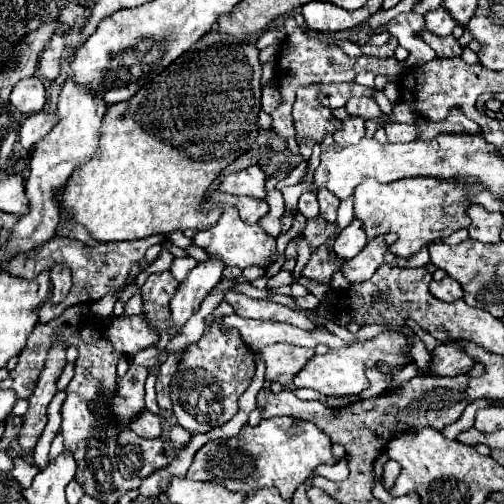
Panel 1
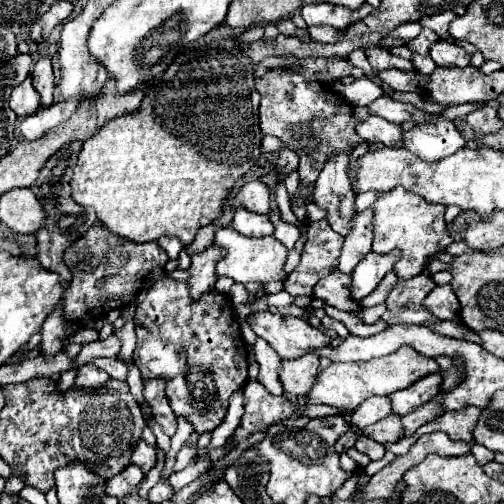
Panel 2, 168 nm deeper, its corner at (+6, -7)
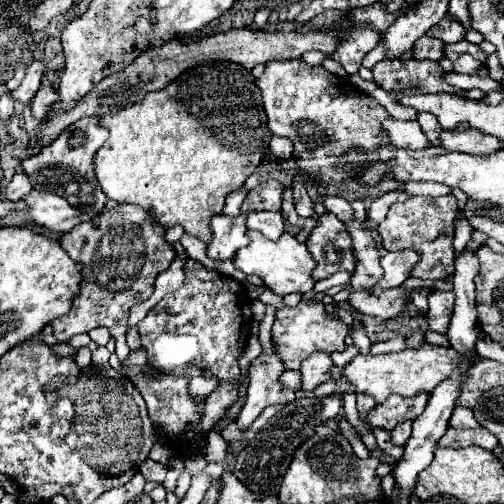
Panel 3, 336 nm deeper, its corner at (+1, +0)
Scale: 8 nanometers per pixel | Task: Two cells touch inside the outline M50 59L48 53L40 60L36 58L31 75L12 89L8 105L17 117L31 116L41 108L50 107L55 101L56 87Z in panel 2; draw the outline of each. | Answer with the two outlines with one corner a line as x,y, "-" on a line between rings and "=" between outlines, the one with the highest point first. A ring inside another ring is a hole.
50,54
42,56
40,60
36,58
31,69
31,77
34,88
40,97
41,108
50,107
55,101
56,95
53,68
50,60
=
31,75
27,76
20,85
12,89
9,97
9,108
17,117
27,117
41,109
40,97
34,88

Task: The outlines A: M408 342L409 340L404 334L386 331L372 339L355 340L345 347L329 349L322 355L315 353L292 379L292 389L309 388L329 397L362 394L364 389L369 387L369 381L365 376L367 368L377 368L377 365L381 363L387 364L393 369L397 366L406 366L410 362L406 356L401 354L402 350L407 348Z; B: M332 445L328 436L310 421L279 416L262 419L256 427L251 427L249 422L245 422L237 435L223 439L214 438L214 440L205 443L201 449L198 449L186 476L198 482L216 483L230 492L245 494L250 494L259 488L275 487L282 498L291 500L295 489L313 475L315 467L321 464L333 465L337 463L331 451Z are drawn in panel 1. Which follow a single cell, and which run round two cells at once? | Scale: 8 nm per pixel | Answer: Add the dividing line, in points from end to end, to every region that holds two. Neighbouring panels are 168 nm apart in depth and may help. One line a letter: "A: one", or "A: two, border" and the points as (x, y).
A: one
B: one

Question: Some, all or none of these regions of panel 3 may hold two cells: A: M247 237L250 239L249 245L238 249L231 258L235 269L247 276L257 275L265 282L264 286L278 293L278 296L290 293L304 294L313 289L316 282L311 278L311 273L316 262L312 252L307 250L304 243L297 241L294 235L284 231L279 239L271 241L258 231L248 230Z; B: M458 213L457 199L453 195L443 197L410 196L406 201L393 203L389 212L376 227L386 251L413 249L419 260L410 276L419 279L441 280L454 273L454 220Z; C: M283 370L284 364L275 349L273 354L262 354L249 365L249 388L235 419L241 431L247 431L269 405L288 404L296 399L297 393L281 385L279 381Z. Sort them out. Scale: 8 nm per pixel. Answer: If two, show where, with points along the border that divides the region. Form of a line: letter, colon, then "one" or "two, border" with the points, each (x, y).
A: one
B: one
C: one

